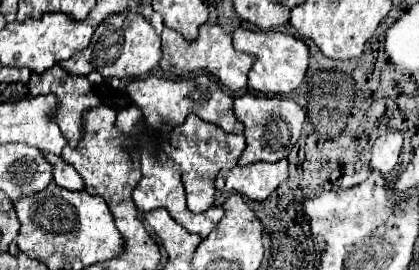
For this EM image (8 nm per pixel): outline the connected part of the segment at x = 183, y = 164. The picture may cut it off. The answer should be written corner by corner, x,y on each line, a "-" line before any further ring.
196,114
188,116
182,126
174,128
162,140
162,150
180,166
182,182
184,182
186,198
188,198
188,210
198,214
198,212
206,212
214,204
214,200
216,200
216,188
214,188
216,174
222,168
234,168
238,164
238,158
240,158
244,148
246,148
244,134
228,134
222,128
198,118

